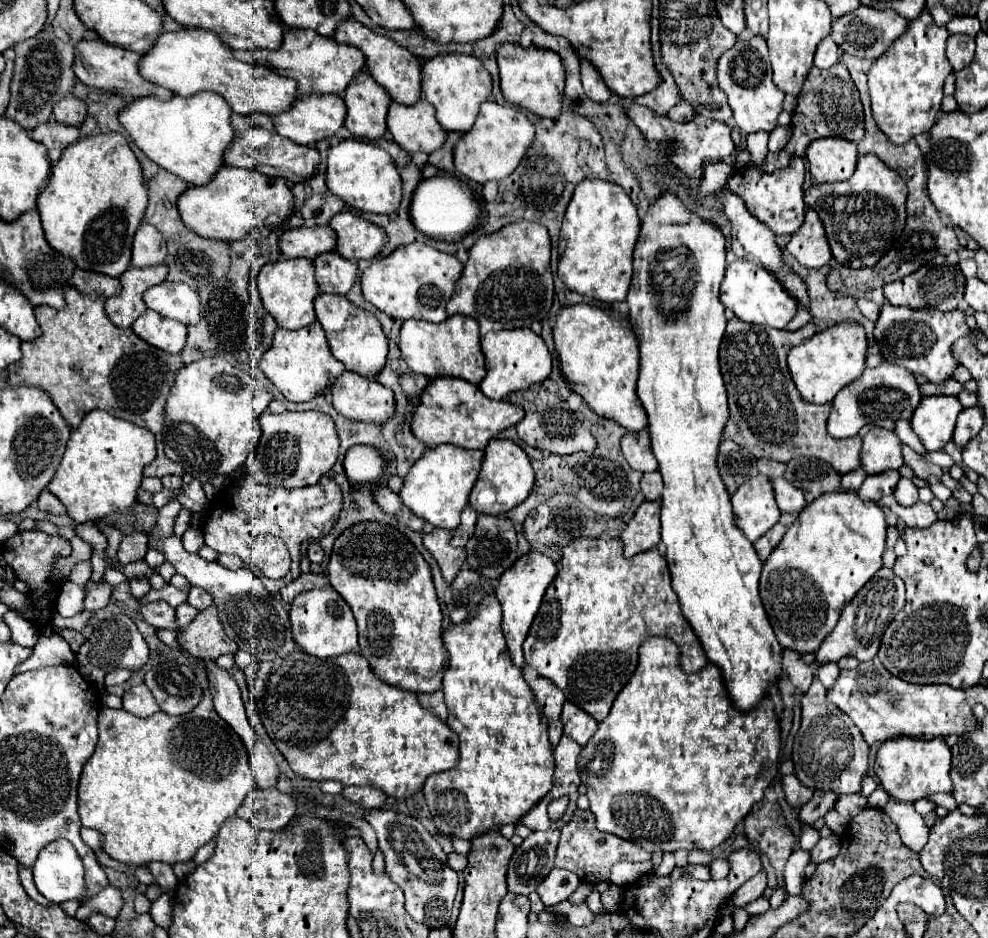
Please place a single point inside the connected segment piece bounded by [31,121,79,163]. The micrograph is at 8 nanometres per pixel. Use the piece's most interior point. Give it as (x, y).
(53, 135)

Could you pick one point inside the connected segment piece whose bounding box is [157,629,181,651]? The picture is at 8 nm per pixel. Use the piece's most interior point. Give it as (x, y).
(168, 637)

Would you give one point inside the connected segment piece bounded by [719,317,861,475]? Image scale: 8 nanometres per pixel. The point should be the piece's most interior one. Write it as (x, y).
(769, 418)

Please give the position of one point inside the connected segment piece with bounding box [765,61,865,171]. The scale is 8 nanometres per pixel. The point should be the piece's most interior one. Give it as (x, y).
(829, 106)

